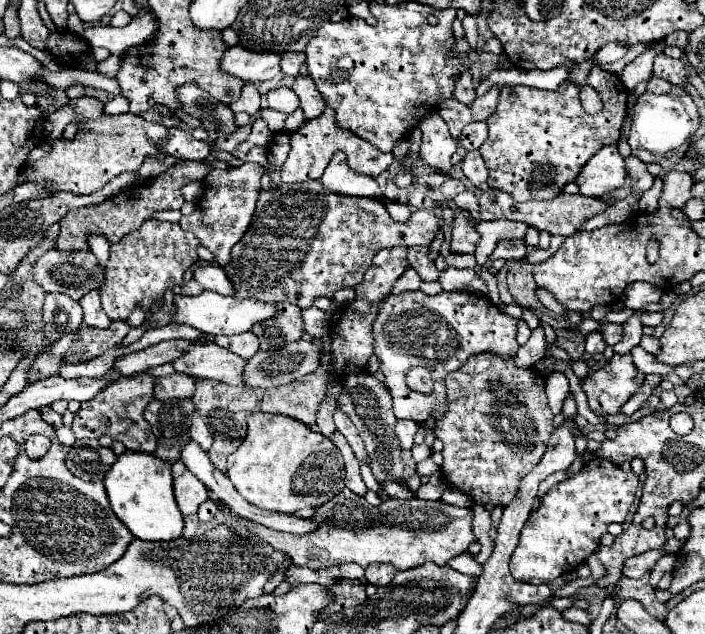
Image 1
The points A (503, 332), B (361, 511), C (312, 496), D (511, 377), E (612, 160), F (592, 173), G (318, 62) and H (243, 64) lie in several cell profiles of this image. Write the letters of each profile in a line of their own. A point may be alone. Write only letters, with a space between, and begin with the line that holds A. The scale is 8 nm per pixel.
A
B
C
D
E F
G
H

